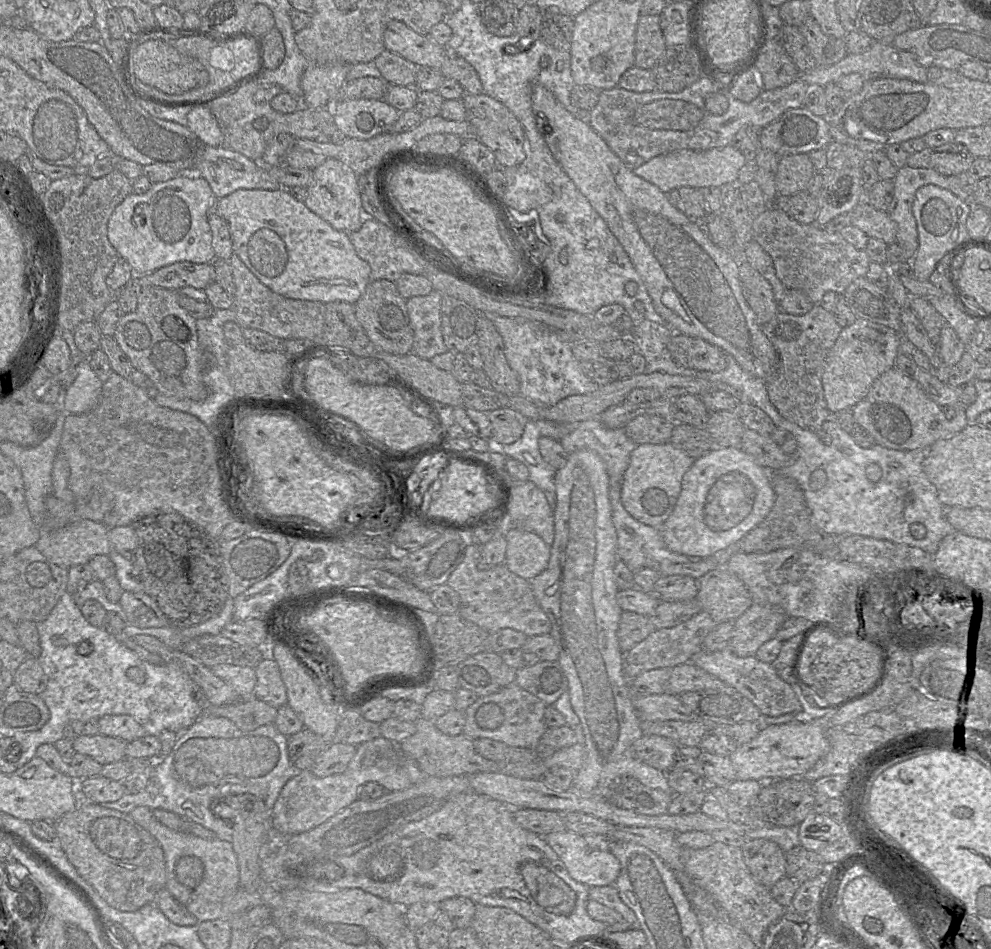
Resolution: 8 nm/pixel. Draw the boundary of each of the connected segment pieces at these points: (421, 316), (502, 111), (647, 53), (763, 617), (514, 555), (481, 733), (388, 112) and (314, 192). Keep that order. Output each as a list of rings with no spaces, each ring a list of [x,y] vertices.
[[[433,290],[428,295],[406,299],[414,333],[413,352],[427,360],[448,350],[442,336],[442,296],[440,292]]]
[[[465,93],[464,101],[466,121],[476,129],[478,140],[495,155],[500,168],[520,165],[525,159],[524,131],[516,116],[501,102],[487,94],[472,95]]]
[[[640,15],[636,30],[634,66],[651,69],[666,49],[660,15]]]
[[[753,603],[734,621],[728,648],[739,657],[755,655],[763,643],[774,637],[786,618],[777,607]]]
[[[504,527],[505,565],[517,576],[531,581],[548,565],[551,546],[533,532]]]
[[[513,682],[495,693],[478,697],[464,710],[463,734],[471,740],[488,738],[503,742],[508,747],[534,749],[547,729],[545,708],[544,702]]]
[[[376,99],[336,101],[332,106],[337,127],[347,138],[366,140],[390,130],[400,112]]]
[[[329,158],[312,170],[311,182],[307,186],[305,205],[333,228],[343,232],[358,231],[364,222],[364,210],[358,187],[357,175],[343,162]]]

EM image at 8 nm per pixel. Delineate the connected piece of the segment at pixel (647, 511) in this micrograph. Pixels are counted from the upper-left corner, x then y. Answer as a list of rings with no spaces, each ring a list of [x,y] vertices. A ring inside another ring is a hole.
[[[671,442],[639,444],[630,454],[628,467],[621,485],[621,502],[625,510],[637,521],[660,528],[673,511],[681,491],[685,472],[694,459]]]

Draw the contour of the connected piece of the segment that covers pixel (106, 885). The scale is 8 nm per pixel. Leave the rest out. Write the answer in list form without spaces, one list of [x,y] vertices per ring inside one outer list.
[[[80,800],[74,810],[52,823],[69,862],[111,907],[123,912],[137,911],[165,888],[162,847],[129,814]]]

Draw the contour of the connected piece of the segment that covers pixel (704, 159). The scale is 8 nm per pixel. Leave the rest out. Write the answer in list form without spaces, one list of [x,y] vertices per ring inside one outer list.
[[[731,145],[705,151],[676,150],[658,155],[632,171],[635,175],[654,184],[662,192],[668,194],[681,187],[720,188],[727,183],[736,183],[739,171],[748,159],[749,156]]]

